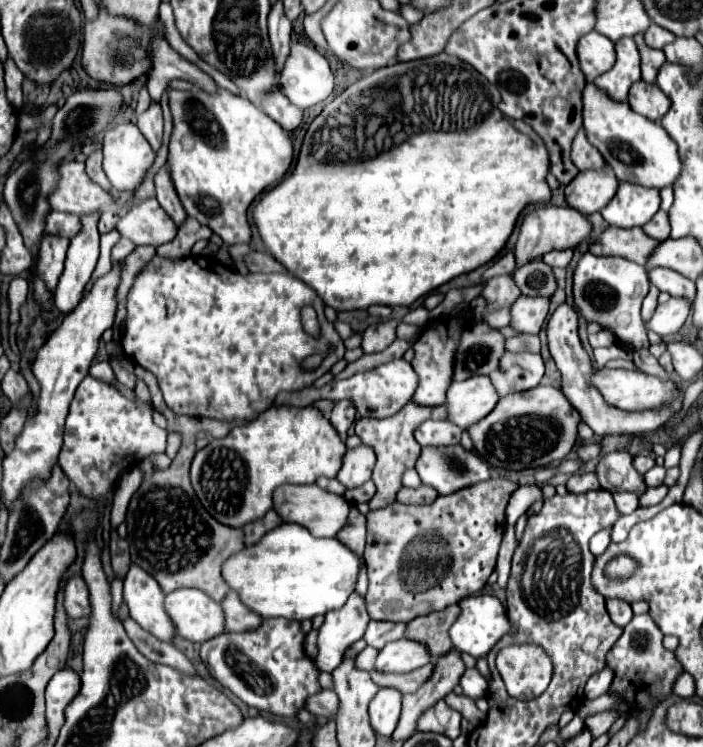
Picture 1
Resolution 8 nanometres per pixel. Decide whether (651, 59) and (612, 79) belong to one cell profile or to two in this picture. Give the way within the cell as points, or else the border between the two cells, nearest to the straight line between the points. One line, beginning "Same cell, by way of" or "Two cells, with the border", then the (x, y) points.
Two cells, with the border (633, 37), (633, 40), (636, 42), (641, 57), (641, 79)

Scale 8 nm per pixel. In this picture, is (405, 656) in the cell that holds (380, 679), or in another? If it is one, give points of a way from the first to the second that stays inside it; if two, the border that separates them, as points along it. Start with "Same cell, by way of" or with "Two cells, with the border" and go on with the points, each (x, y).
Two cells, with the border (374, 669), (377, 669), (378, 673), (402, 674), (405, 672), (412, 672), (417, 668), (421, 668), (421, 666), (426, 666), (427, 664), (433, 662)

